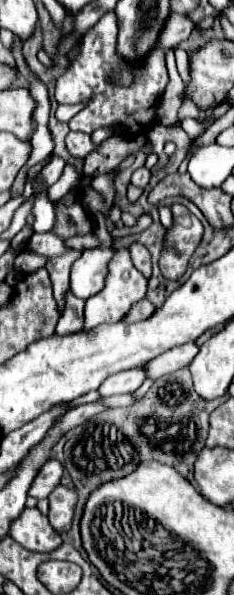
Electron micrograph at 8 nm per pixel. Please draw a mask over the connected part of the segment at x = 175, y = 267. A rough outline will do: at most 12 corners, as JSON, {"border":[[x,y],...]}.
{"border":[[174,204],[160,270],[168,280],[184,274],[202,222]]}

